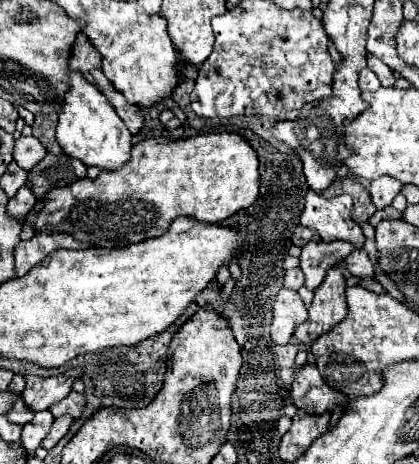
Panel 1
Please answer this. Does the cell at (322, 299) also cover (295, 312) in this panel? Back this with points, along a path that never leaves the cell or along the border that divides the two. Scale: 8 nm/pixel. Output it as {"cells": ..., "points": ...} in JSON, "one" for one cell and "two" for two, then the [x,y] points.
{"cells":"two","points":[[293,340],[294,329],[299,324],[302,324],[303,322],[306,322],[308,320],[308,309]]}

